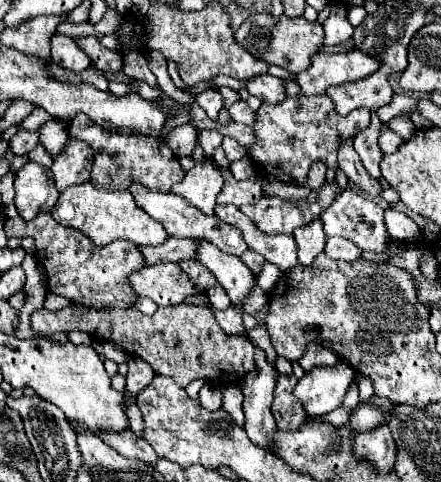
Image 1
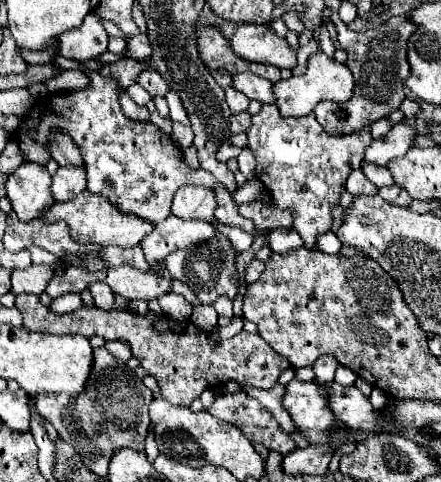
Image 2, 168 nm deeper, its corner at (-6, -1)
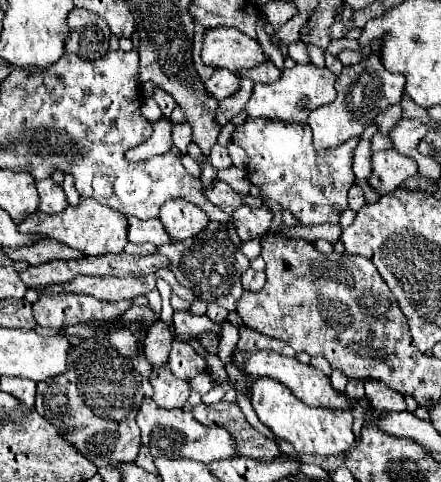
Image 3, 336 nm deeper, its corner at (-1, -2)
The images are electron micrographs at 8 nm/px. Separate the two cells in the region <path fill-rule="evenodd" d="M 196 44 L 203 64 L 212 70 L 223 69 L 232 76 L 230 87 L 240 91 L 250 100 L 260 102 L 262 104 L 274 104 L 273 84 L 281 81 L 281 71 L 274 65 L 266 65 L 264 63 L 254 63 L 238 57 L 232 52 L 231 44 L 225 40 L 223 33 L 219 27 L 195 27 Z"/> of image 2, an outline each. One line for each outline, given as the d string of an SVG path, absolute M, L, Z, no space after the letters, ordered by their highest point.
M195 27L196 44L203 64L212 70L223 69L230 76L238 73L249 72L272 84L281 81L281 71L274 65L254 63L238 57L232 52L231 44L225 40L219 27Z
M249 72L238 73L232 76L230 87L240 91L250 100L260 102L262 104L274 104L273 84L264 77L254 75Z

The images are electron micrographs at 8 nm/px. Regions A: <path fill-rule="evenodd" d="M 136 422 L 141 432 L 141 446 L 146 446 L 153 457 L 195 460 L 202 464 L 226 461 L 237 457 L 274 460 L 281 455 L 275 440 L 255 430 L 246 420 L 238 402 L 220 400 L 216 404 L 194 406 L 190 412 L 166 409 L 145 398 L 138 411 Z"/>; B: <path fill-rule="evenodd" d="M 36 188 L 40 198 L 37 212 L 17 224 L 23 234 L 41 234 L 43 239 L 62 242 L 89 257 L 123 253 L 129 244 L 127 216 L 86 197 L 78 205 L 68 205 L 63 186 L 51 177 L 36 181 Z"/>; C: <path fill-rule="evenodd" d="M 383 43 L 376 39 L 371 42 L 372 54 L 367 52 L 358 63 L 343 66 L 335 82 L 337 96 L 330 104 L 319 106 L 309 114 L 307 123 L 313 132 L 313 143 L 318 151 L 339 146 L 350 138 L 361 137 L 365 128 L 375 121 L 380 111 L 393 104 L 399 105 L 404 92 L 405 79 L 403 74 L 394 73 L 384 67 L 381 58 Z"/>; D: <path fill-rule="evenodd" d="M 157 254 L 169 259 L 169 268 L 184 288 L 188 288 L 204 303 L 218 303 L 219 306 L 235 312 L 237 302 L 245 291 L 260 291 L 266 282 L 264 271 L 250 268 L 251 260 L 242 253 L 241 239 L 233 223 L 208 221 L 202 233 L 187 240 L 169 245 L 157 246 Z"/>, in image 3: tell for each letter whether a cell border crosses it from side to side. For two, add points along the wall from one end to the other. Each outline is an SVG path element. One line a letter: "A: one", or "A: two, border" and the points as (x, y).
A: two, border (191, 410), (191, 414), (201, 423), (209, 426), (222, 426), (233, 437), (239, 456)
B: two, border (68, 205), (57, 213), (46, 213), (38, 210)
C: one
D: two, border (249, 267), (240, 276), (241, 286), (244, 291)

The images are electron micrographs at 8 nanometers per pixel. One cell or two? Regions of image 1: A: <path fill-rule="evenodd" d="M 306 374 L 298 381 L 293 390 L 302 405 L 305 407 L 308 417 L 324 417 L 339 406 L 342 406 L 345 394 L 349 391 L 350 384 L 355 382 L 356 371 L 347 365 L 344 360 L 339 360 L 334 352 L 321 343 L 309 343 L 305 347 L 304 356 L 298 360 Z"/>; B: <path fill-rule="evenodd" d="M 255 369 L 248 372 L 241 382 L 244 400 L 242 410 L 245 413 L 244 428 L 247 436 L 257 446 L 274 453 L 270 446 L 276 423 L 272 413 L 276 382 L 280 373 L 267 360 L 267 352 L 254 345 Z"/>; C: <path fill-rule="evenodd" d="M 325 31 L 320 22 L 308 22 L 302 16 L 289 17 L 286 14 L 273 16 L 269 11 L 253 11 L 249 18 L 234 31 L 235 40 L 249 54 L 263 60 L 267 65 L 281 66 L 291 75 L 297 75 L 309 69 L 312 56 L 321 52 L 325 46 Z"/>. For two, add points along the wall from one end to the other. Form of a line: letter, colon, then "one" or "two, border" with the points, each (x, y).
A: two, border (338, 359), (332, 365), (316, 366), (305, 372)
B: one
C: one

